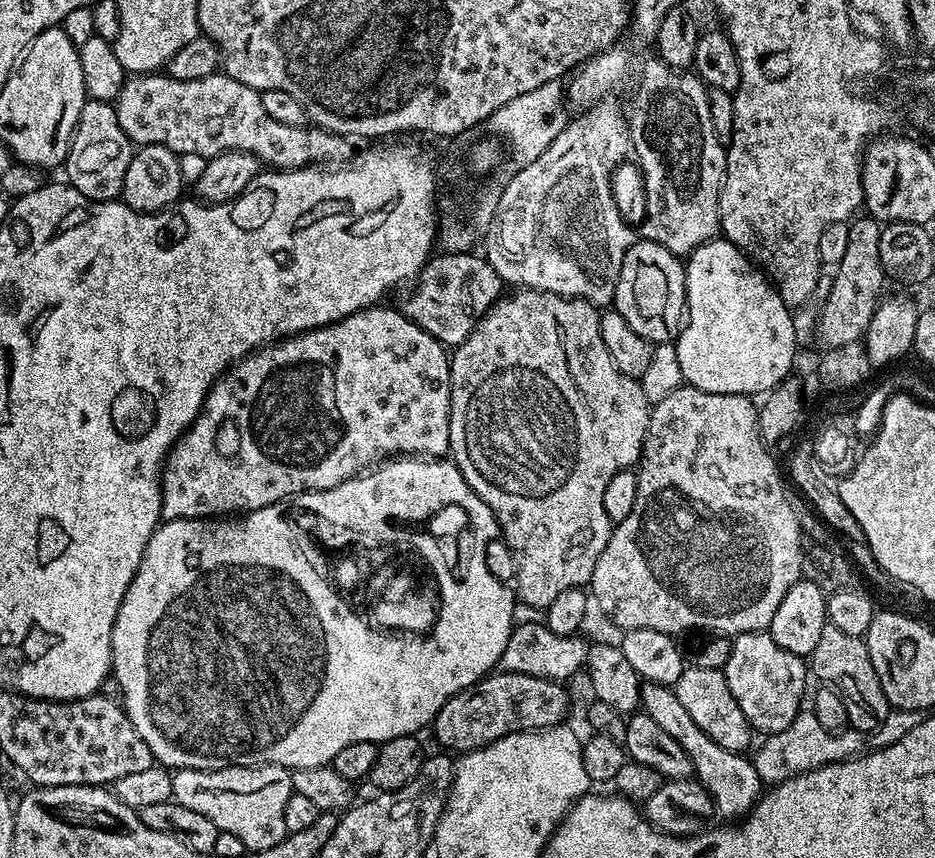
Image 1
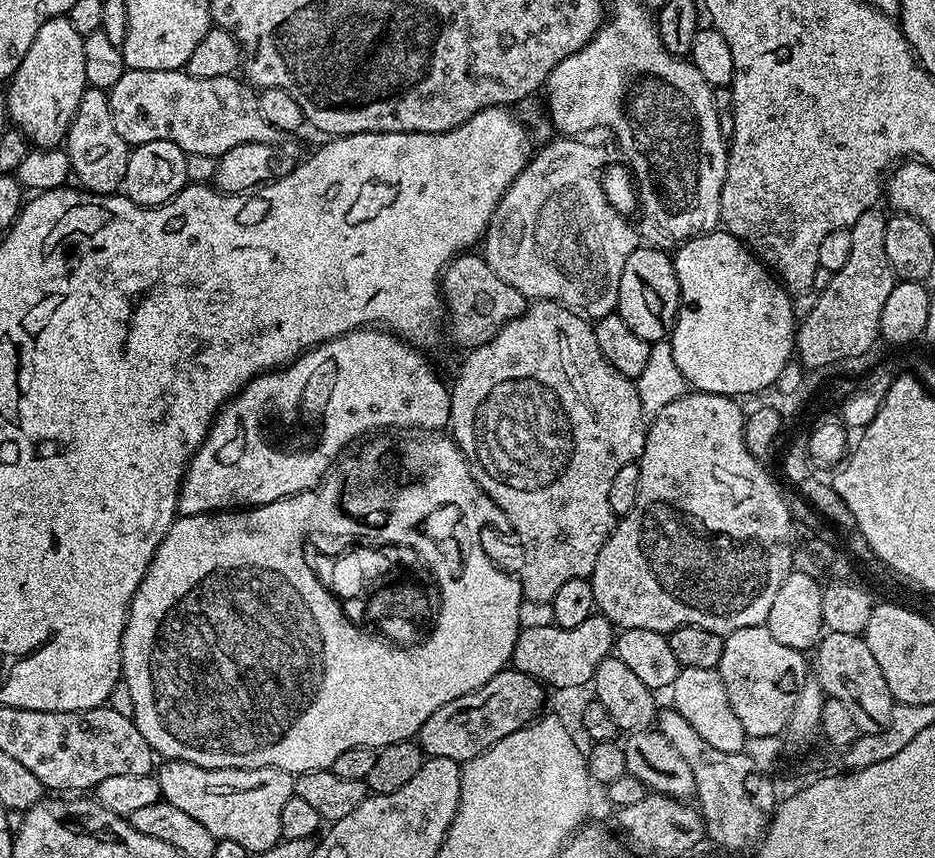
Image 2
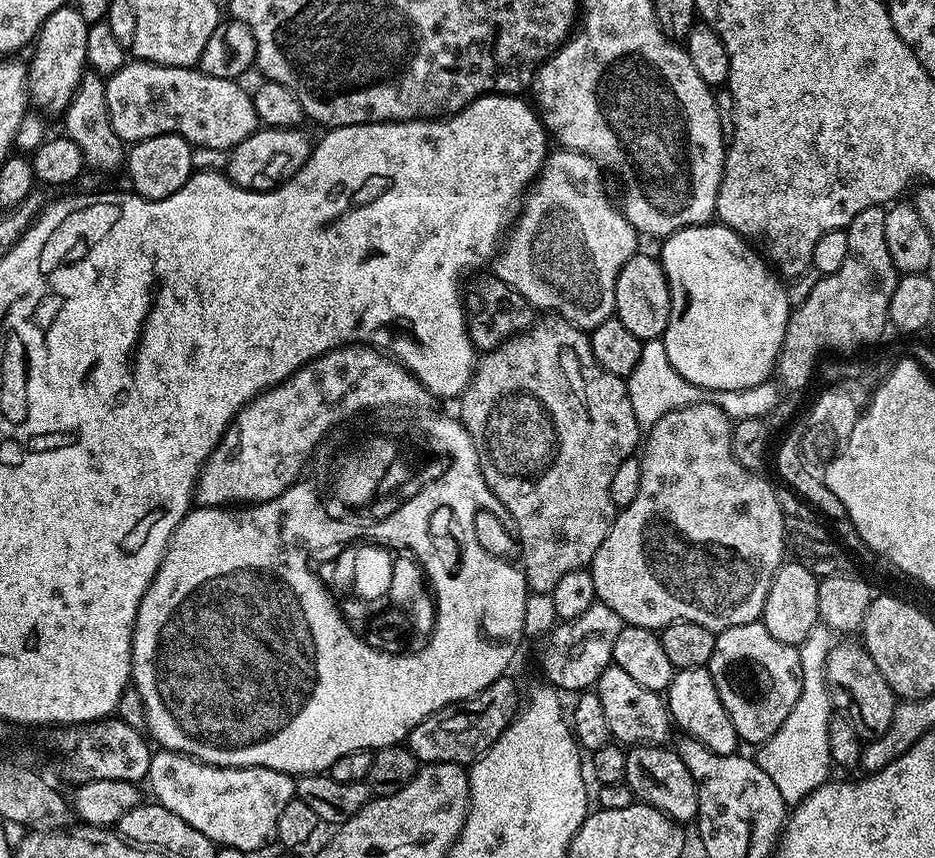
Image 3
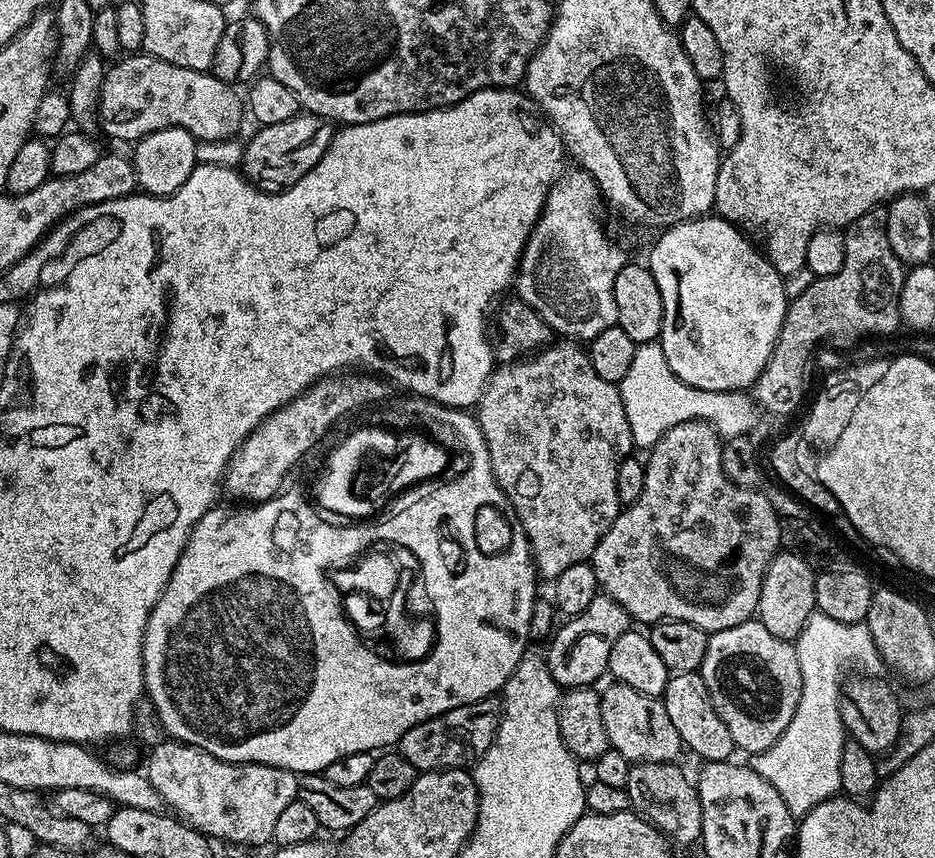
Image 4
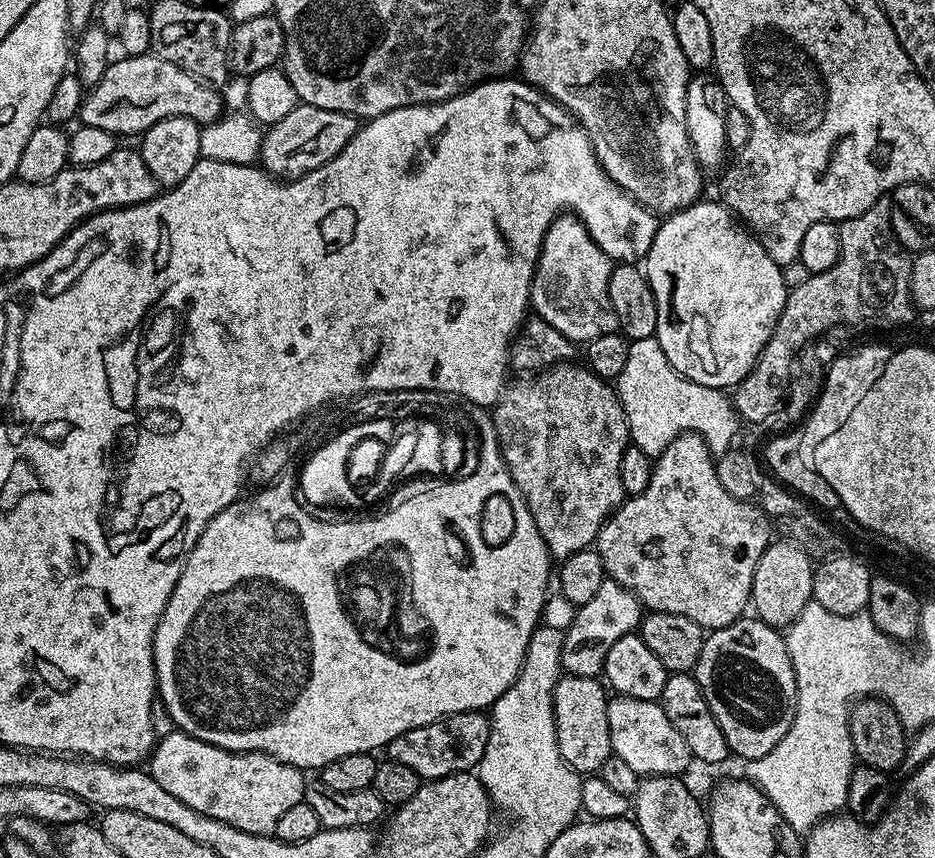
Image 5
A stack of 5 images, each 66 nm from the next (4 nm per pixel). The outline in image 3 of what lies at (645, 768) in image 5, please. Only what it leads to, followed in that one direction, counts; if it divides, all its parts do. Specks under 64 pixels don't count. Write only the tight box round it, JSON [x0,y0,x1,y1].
[594,664,674,746]

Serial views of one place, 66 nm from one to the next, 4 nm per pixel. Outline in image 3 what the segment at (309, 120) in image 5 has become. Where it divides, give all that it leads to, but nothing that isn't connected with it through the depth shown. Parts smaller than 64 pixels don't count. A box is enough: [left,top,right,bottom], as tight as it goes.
[228,127,314,192]

